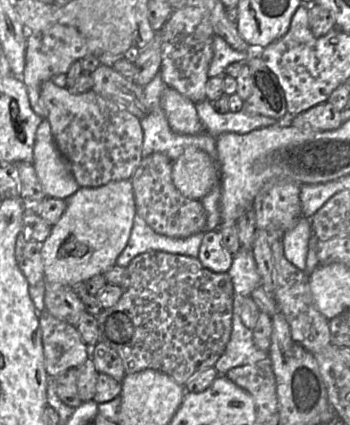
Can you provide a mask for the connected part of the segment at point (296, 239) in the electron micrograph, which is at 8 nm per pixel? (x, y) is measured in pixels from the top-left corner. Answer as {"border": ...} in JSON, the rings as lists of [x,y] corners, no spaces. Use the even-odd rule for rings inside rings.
{"border":[[[302,215],[283,236],[285,257],[302,271],[306,269],[309,239],[312,234],[310,219]]]}

